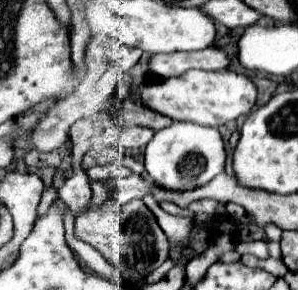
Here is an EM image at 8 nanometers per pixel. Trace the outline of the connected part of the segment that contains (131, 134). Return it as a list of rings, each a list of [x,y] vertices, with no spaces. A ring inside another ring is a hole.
[[[131,126],[131,128],[125,128],[121,138],[119,138],[119,146],[121,148],[145,148],[149,144],[149,140],[155,136],[155,130],[151,128],[143,128],[143,126]]]

